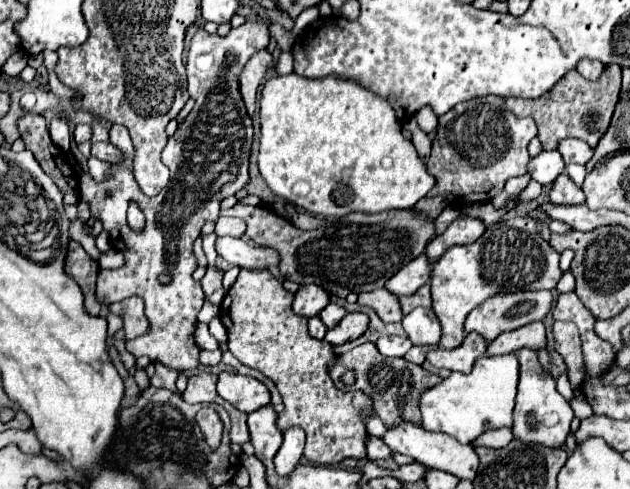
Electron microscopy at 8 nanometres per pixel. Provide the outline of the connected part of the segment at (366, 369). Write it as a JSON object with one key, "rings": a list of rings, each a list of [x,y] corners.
{"rings":[[[363,343],[359,347],[355,347],[349,353],[337,355],[335,365],[329,365],[329,377],[333,379],[335,387],[343,389],[343,381],[341,375],[347,369],[353,369],[357,373],[357,381],[351,385],[351,389],[361,389],[367,397],[371,397],[375,413],[381,417],[381,421],[385,425],[397,425],[401,421],[411,421],[411,423],[421,423],[421,413],[419,413],[419,397],[421,391],[425,391],[427,387],[433,387],[435,383],[441,381],[439,375],[433,375],[429,371],[425,371],[421,365],[413,365],[405,359],[389,359],[385,355],[381,355],[375,347],[375,343]]]}

